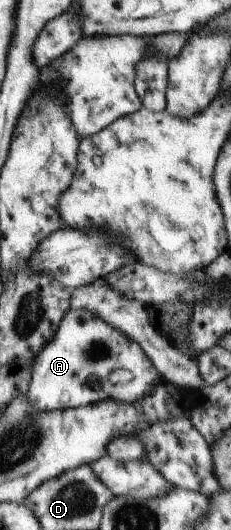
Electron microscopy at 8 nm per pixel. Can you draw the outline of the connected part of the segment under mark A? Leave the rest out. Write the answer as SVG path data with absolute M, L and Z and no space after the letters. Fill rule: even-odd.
M74 310L62 316L53 338L31 361L25 398L36 411L68 409L102 399L133 402L139 400L140 395L149 394L158 377L156 369L136 343L128 341L120 331L108 327L99 317ZM112 371L128 371L132 377L128 381L110 383L108 375Z

